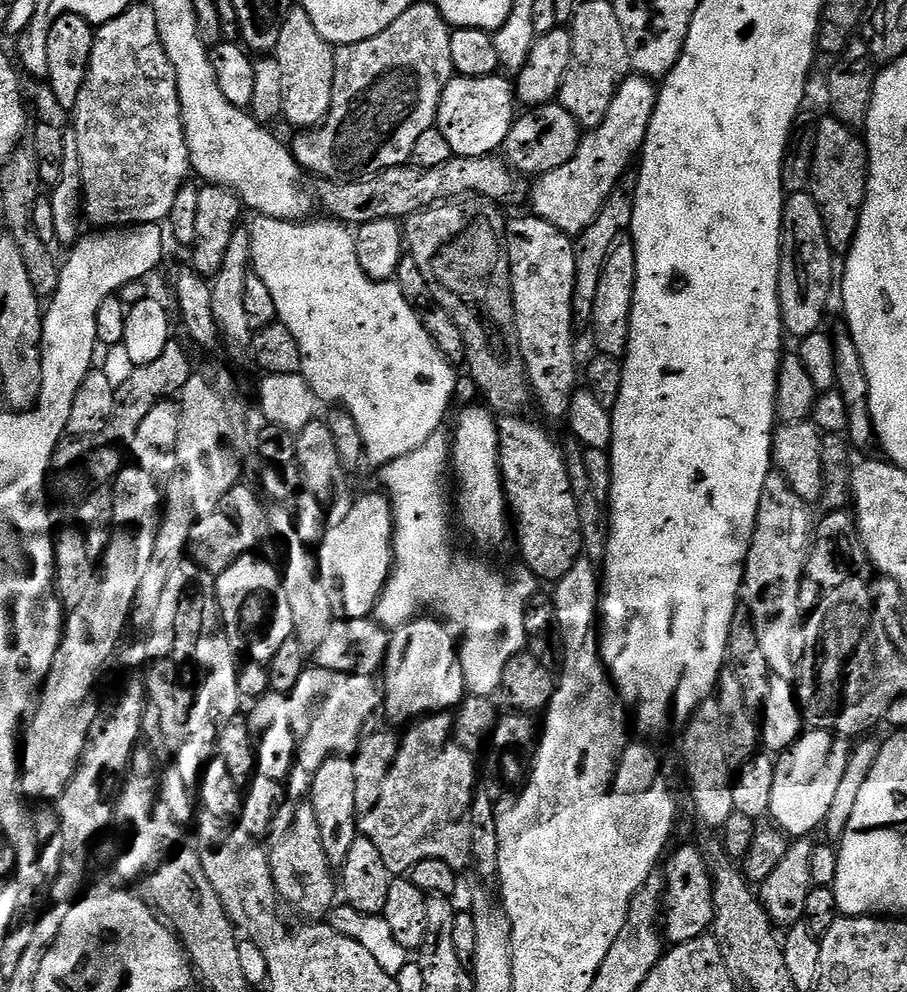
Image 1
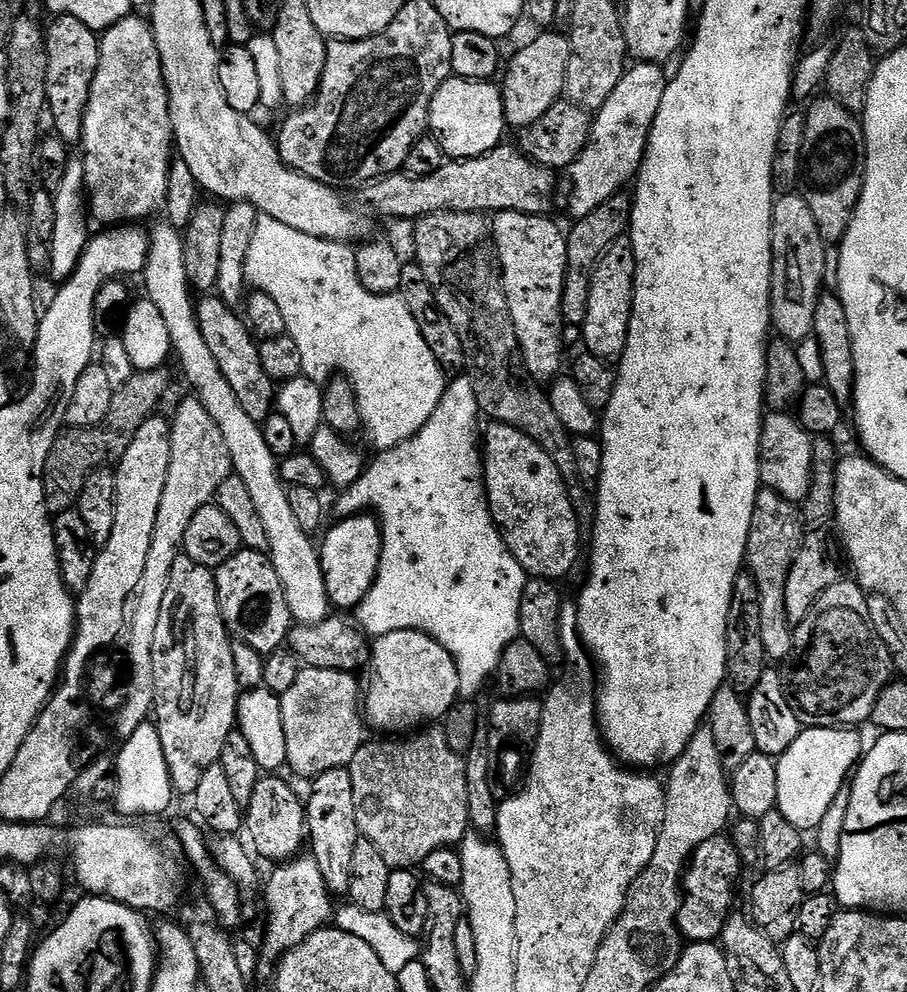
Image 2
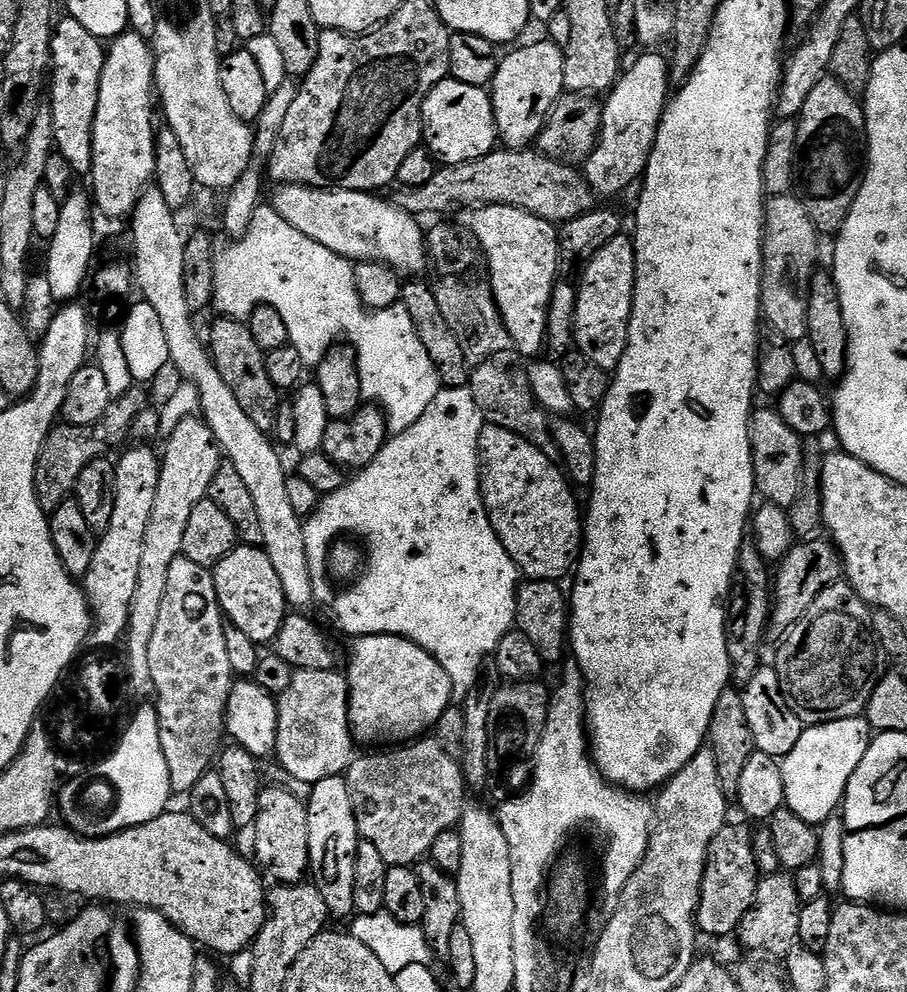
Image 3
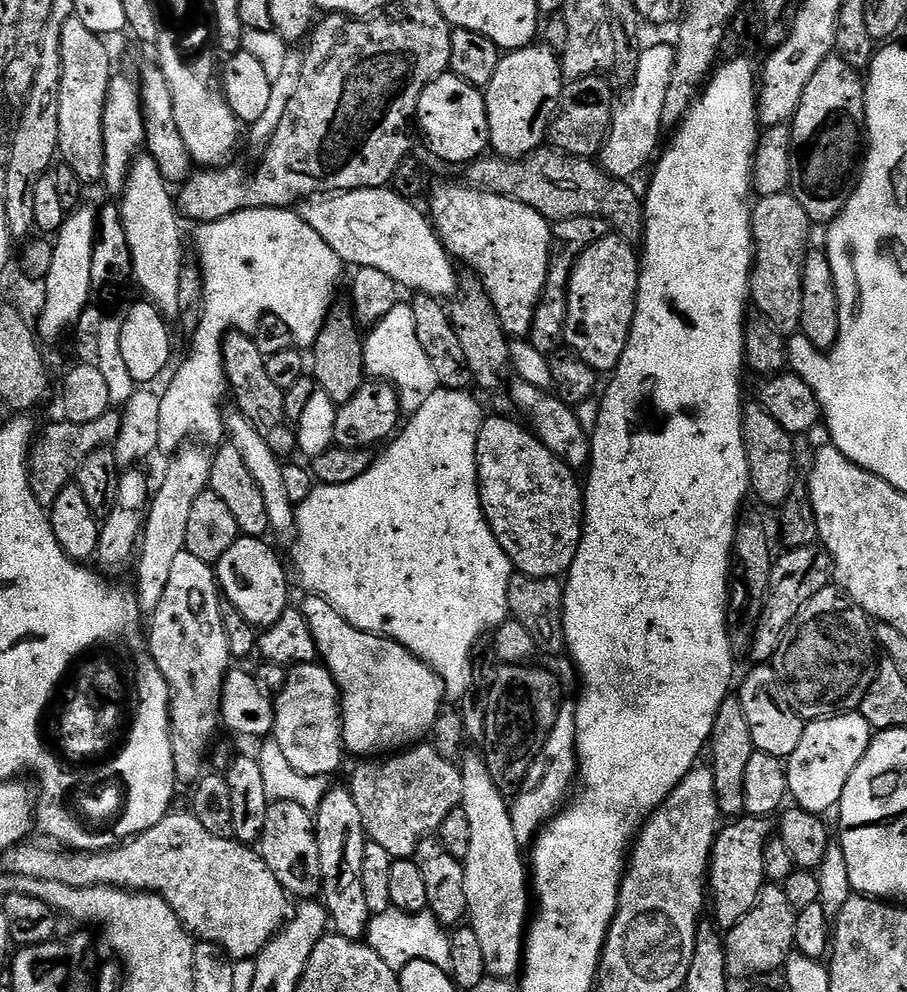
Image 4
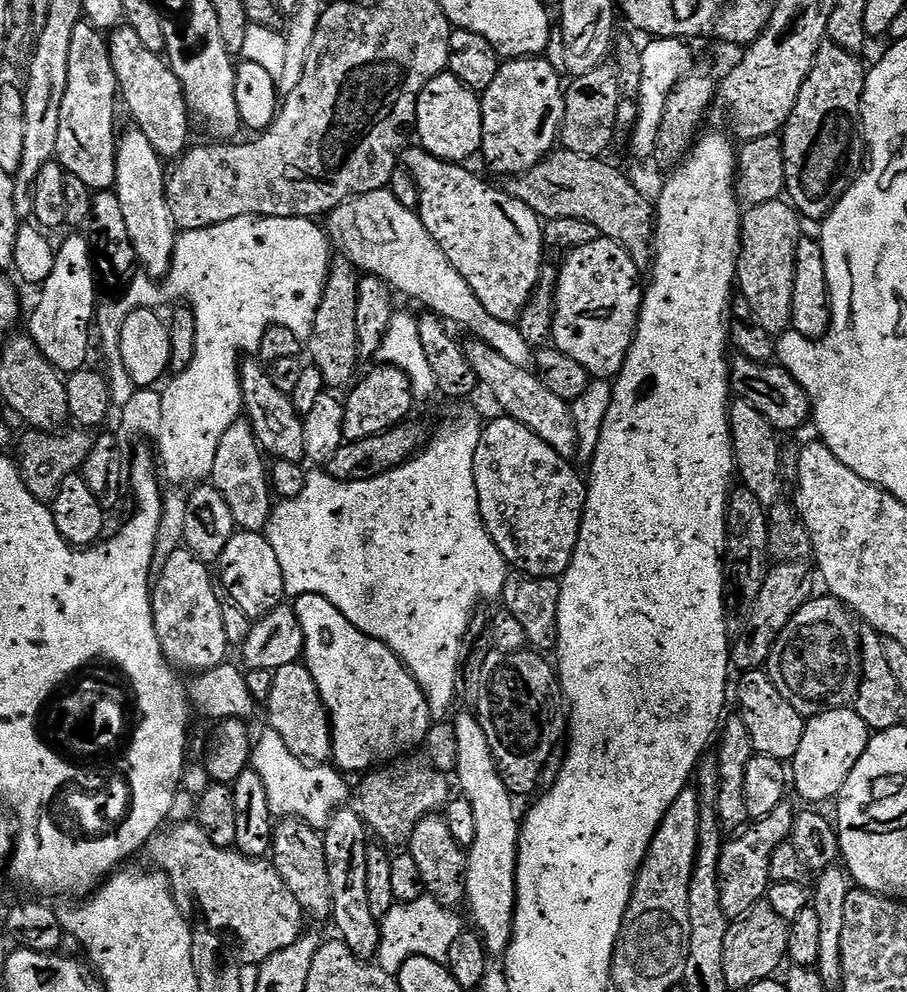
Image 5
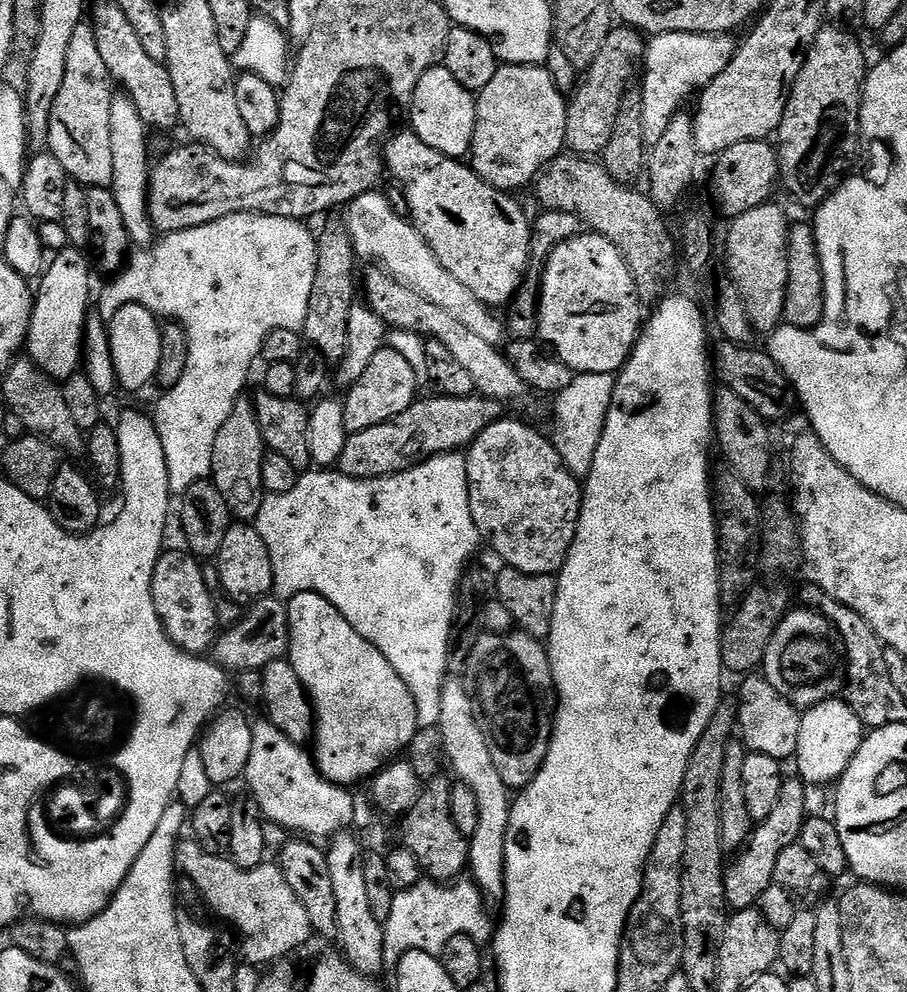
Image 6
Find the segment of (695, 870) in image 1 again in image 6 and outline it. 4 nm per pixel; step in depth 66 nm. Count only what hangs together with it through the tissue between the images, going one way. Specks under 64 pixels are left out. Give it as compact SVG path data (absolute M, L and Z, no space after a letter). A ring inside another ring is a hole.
M799 778L785 779L782 790L778 794L778 806L770 814L770 818L759 821L752 829L752 836L743 848L739 849L736 861L729 863L724 870L724 885L726 886L726 905L732 912L741 912L747 908L759 905L762 894L776 879L778 858L782 852L800 843L800 835L804 823L808 820L808 792L803 780Z

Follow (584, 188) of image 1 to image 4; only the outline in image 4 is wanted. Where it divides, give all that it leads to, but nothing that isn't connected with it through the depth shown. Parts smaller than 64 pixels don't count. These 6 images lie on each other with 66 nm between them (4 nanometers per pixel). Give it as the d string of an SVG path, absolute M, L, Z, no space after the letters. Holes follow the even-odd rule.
M671 43L645 47L638 58L638 74L627 89L624 105L612 114L612 128L604 141L604 151L598 160L608 175L615 180L631 181L644 167L653 163L660 144L662 106L666 102L666 89L670 87L670 74L676 61L676 49ZM660 144L660 145L659 145ZM657 147L657 148L656 148ZM653 155L653 156L652 156Z

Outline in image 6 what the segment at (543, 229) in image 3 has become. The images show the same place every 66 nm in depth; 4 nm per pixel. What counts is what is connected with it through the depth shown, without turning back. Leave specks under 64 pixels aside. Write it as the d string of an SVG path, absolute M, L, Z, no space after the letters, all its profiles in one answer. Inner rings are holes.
M398 132L384 145L384 166L387 175L392 175L406 194L407 215L434 250L434 258L483 304L507 305L522 286L528 269L530 216L528 220L516 198L490 186L467 163L438 154L416 132Z

